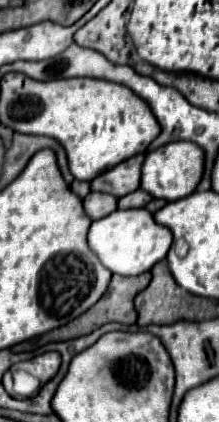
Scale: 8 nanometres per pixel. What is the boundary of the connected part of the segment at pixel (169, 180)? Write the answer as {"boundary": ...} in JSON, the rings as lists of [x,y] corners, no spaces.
{"boundary":[[[189,141],[169,143],[169,145],[163,145],[161,149],[145,153],[145,159],[141,165],[141,189],[147,191],[155,199],[177,201],[195,191],[197,183],[201,181],[201,175],[203,175],[201,149],[197,149],[197,145],[193,145]]]}

